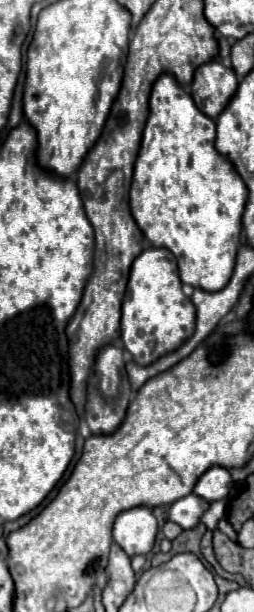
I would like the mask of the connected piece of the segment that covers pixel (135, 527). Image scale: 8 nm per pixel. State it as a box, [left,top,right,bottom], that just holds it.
[112,507,158,557]

